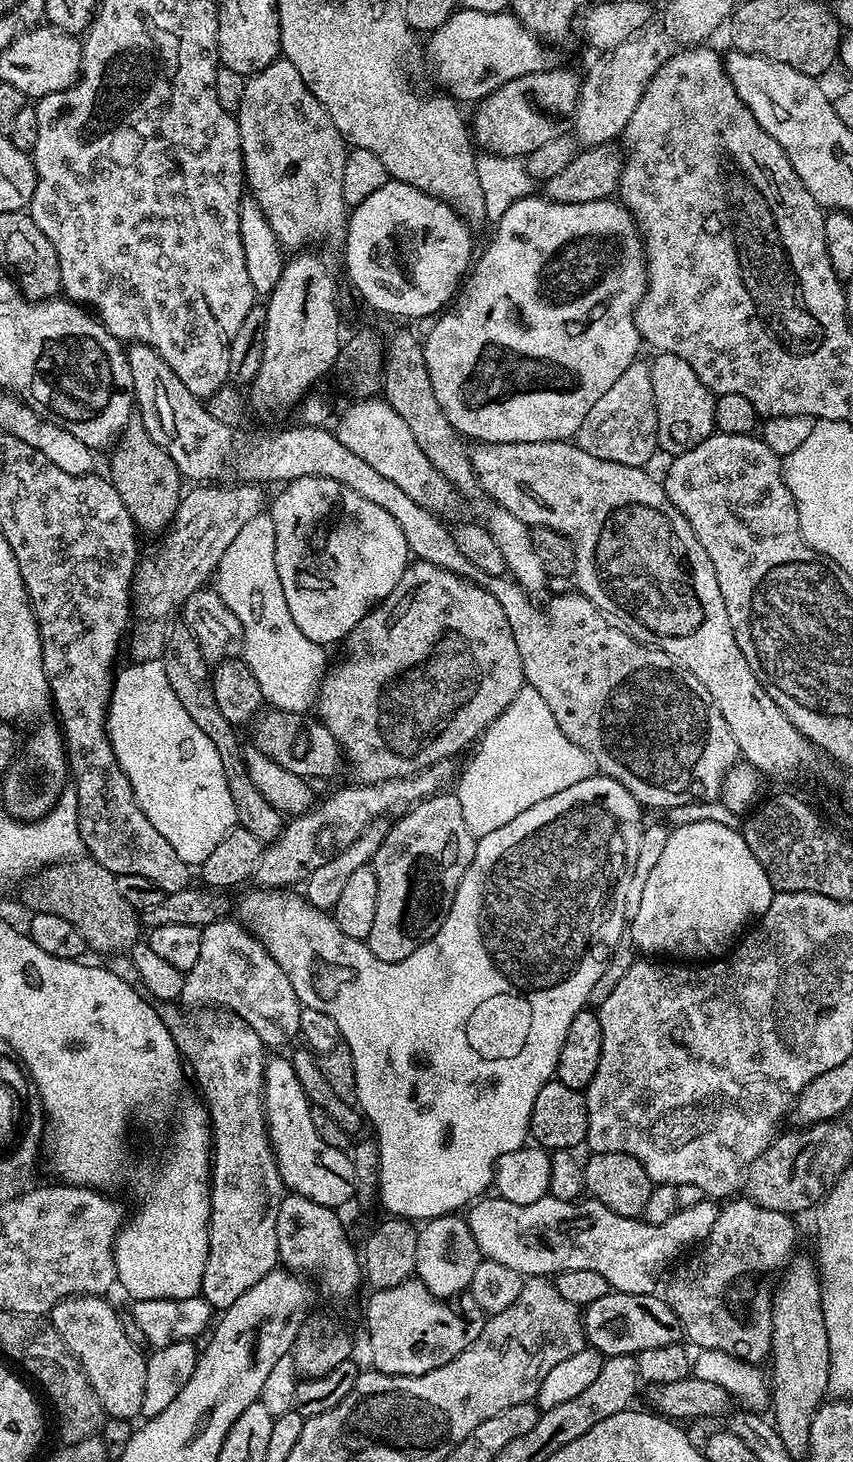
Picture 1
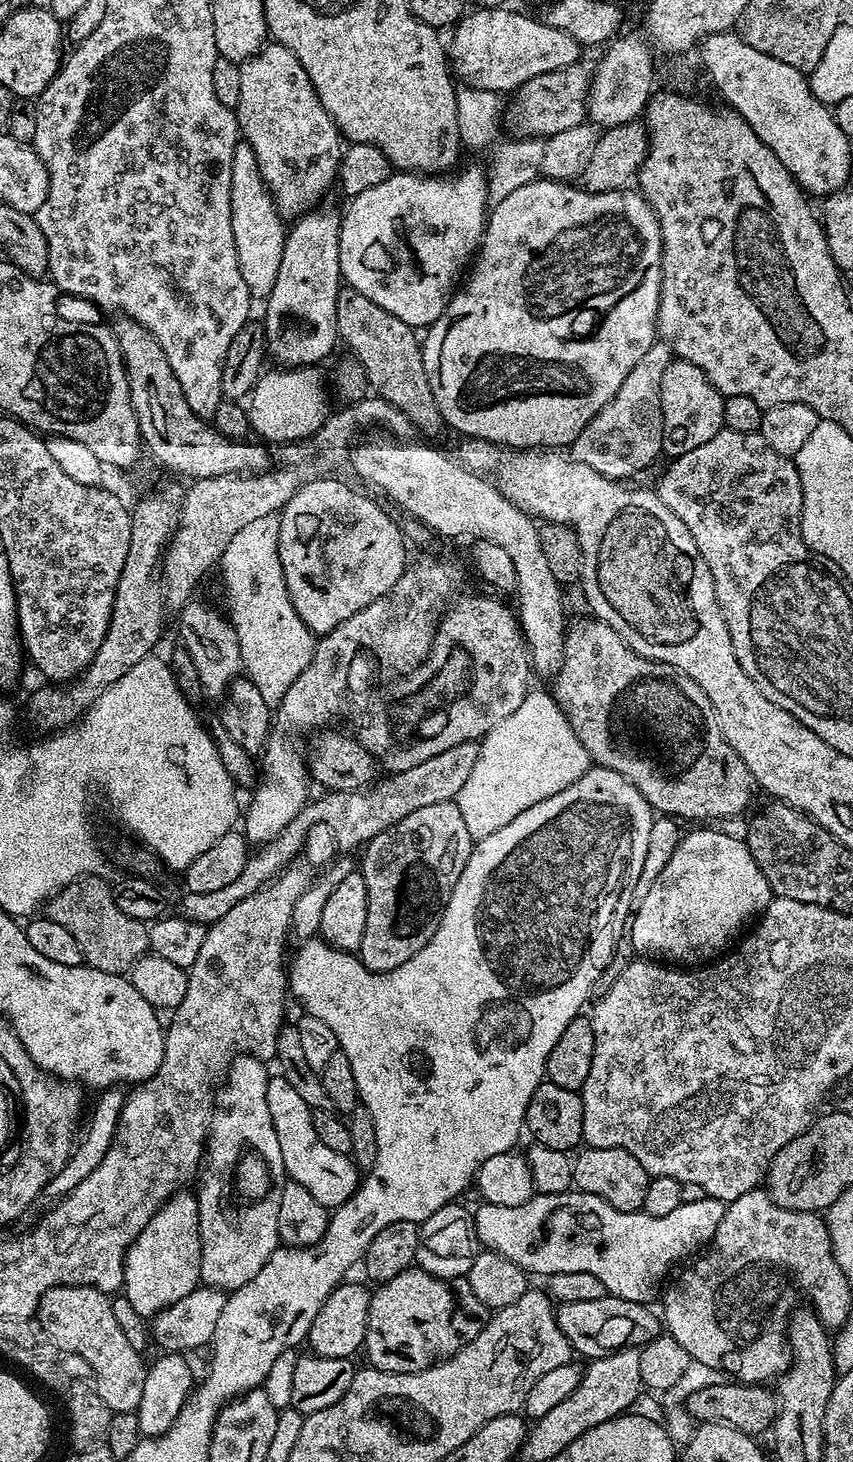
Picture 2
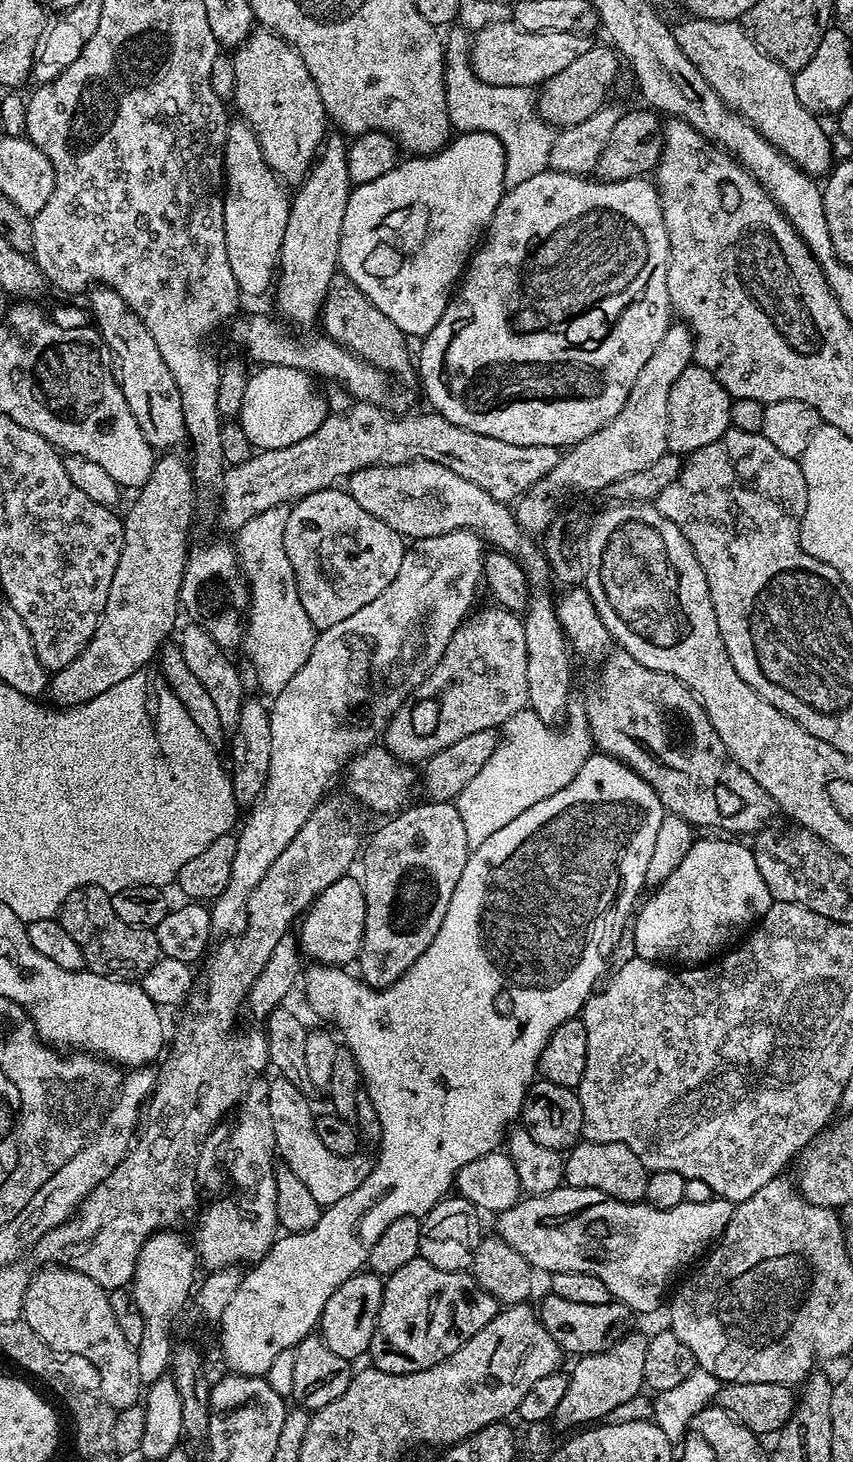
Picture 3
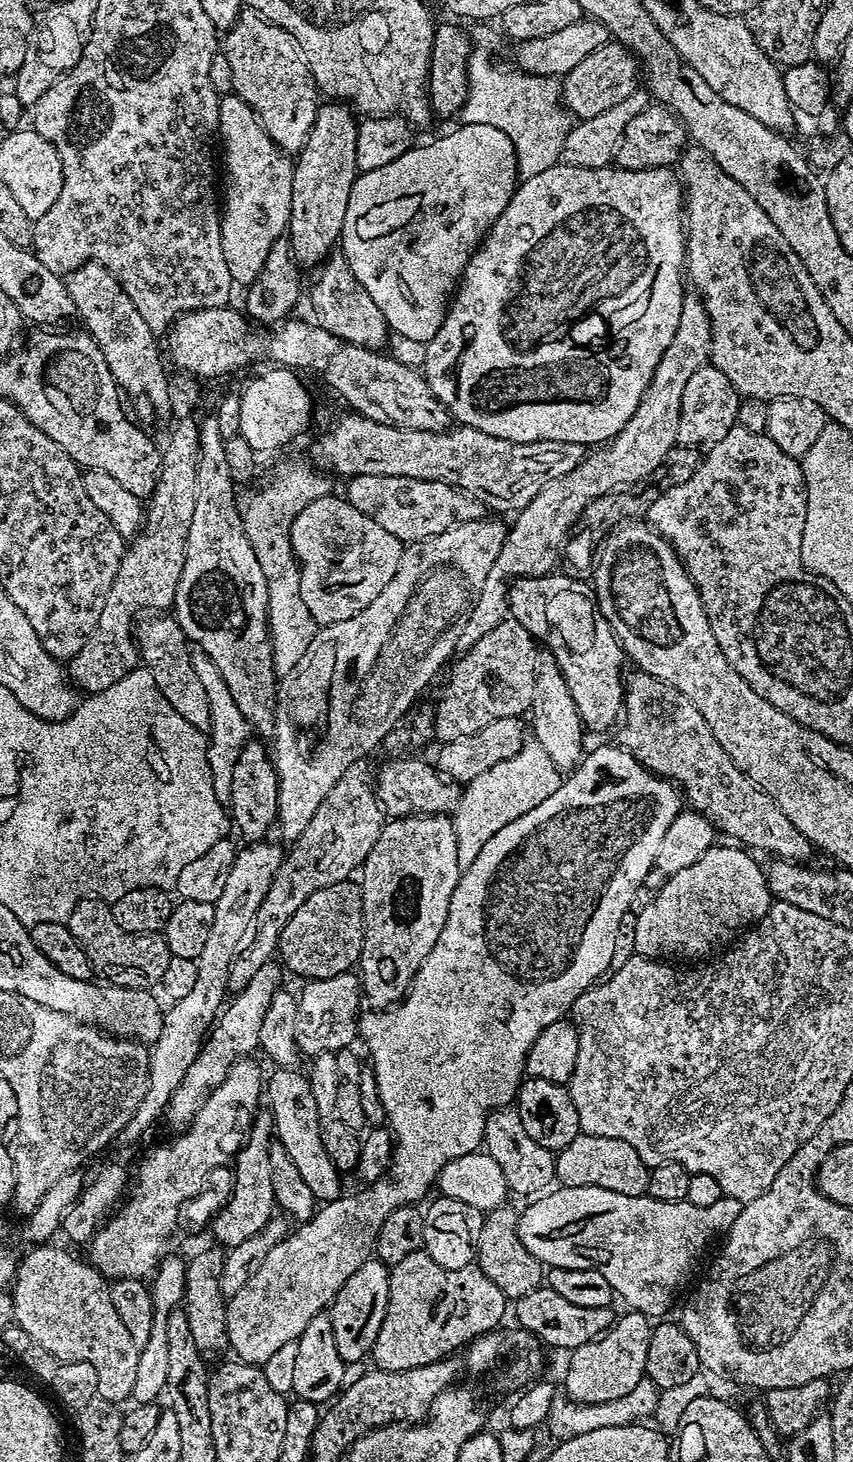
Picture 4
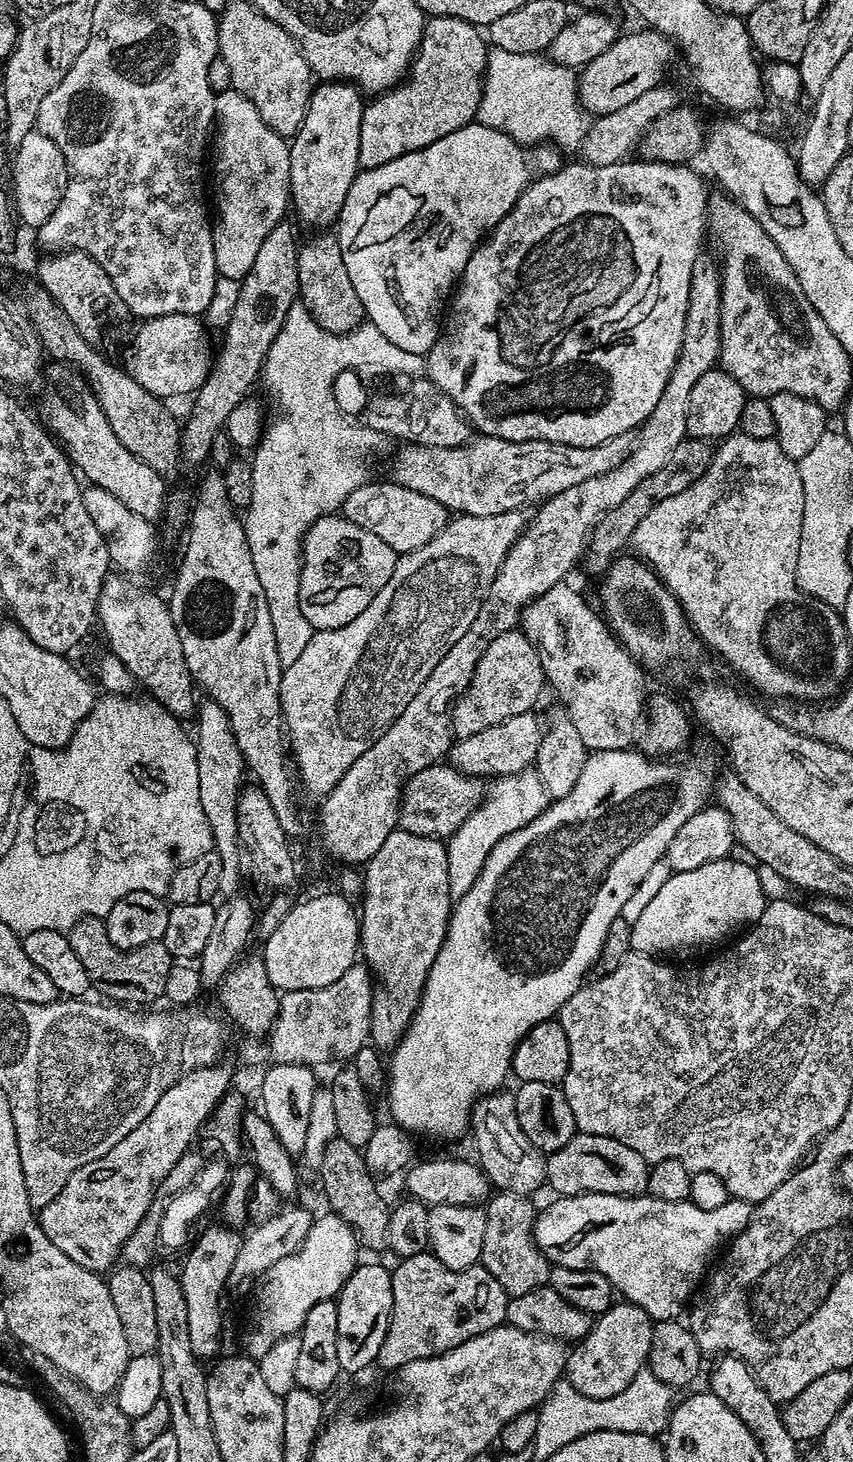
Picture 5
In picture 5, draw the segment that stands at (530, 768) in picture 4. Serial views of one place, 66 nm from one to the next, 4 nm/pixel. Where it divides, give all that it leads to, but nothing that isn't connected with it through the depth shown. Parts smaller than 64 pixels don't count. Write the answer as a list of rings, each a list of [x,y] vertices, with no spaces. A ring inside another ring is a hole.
[[[535,771],[518,772],[509,776],[497,776],[487,785],[486,795],[482,803],[475,808],[458,826],[456,833],[447,837],[448,877],[450,878],[450,894],[458,898],[474,886],[478,874],[482,874],[482,866],[486,866],[486,858],[490,858],[490,850],[506,834],[514,834],[522,826],[526,826],[538,814],[542,814],[549,806],[550,797],[544,783]]]

